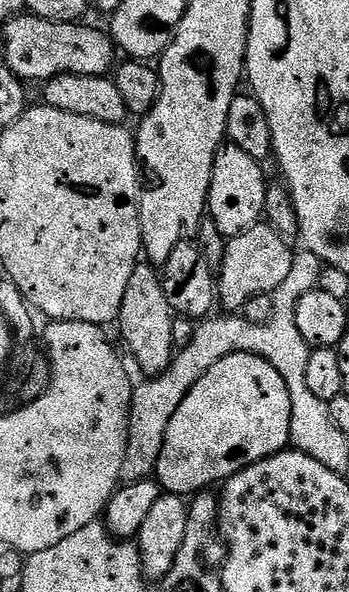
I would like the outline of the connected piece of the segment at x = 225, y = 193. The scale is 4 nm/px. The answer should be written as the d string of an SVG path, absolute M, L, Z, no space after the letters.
M222 144L217 149L211 176L207 214L226 240L247 232L247 228L256 226L262 221L265 213L267 179L261 171L261 166L262 163L258 159L247 156L247 152L243 152L243 148L238 146Z

